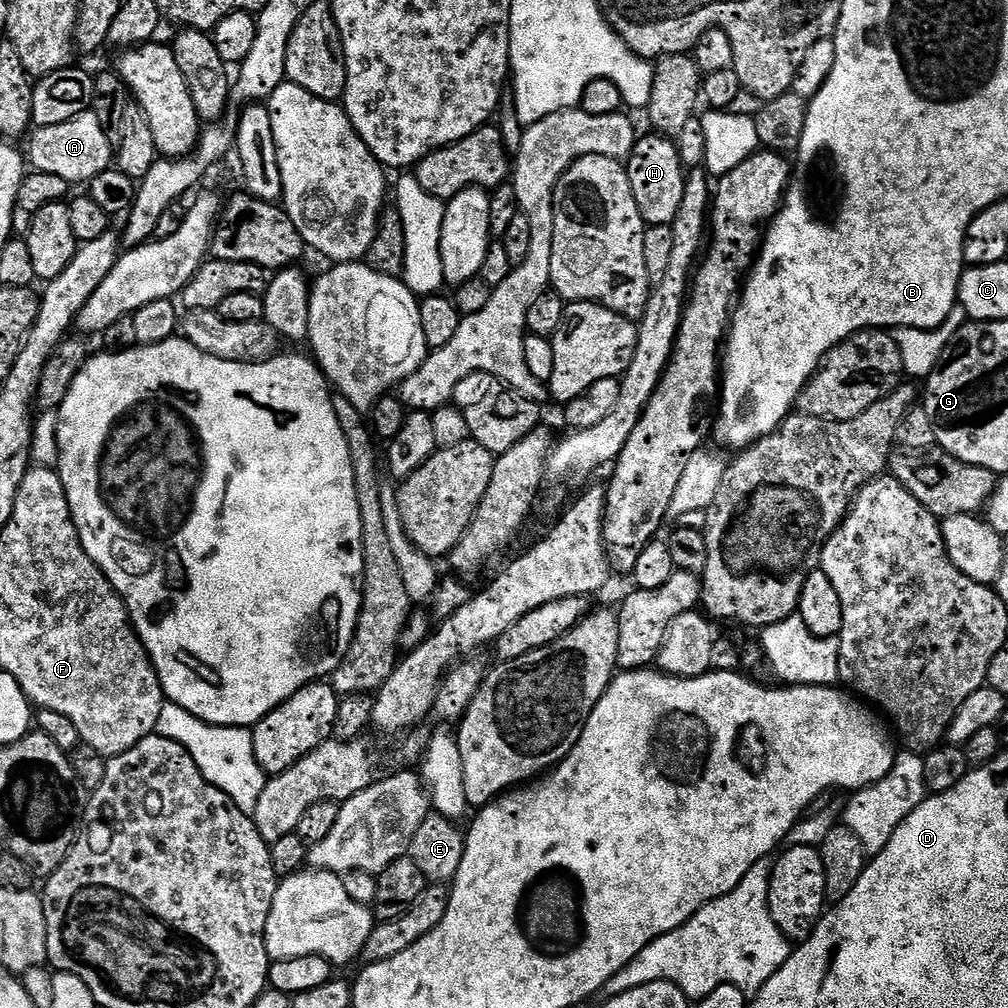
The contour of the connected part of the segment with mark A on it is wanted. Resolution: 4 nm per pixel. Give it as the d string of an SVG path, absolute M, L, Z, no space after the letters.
M89 110L70 118L70 122L36 128L27 137L27 163L37 172L58 174L58 178L66 178L69 182L87 182L102 174L113 163L114 144L113 141L112 144L108 141L104 124L94 113L95 111Z

